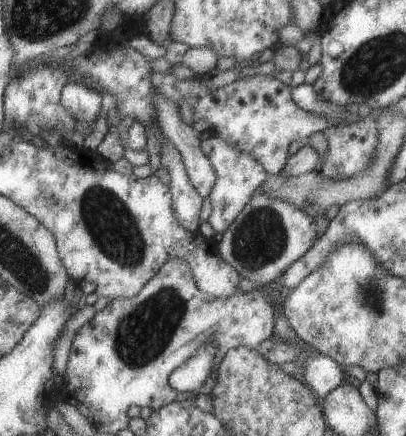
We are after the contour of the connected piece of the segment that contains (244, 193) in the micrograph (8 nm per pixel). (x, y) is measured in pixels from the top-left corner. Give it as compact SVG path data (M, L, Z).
M210 136L208 139L201 139L200 147L213 165L211 172L215 172L216 175L216 181L211 185L210 194L207 196L212 208L208 222L216 230L217 237L219 237L237 218L252 194L267 180L269 174L264 166L256 161L255 156L224 143L221 137Z

